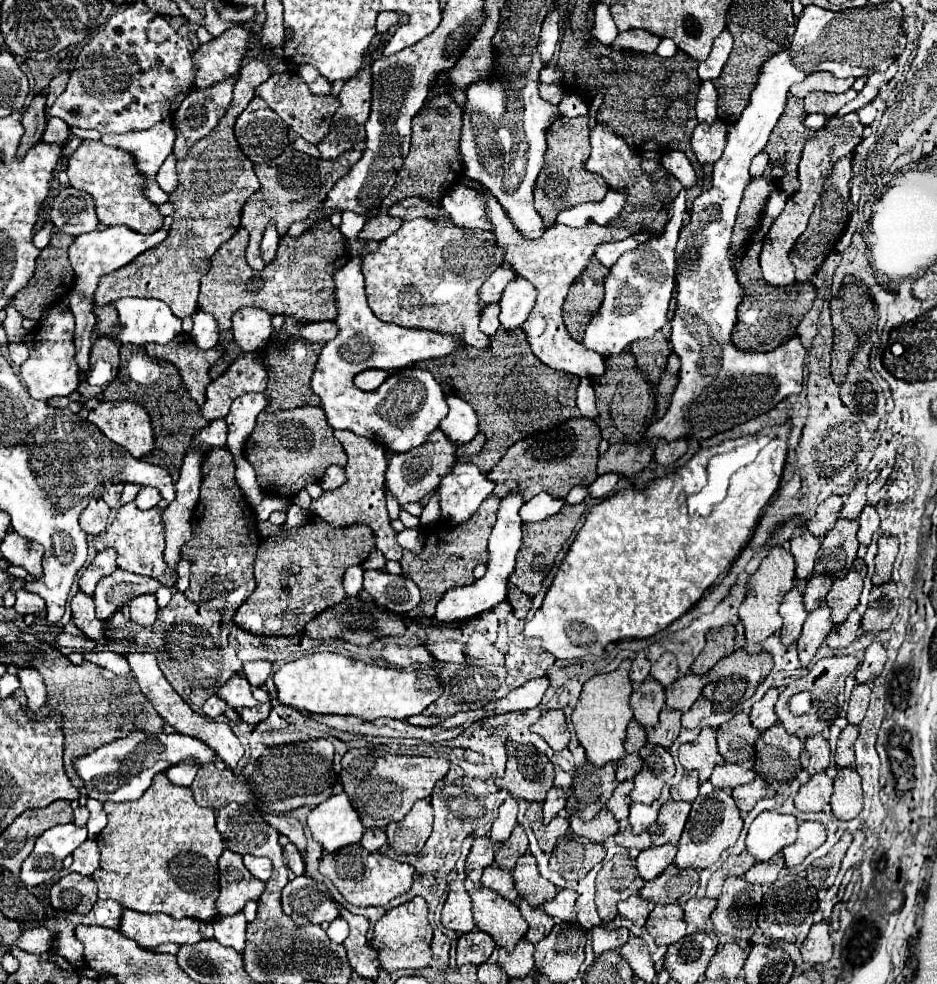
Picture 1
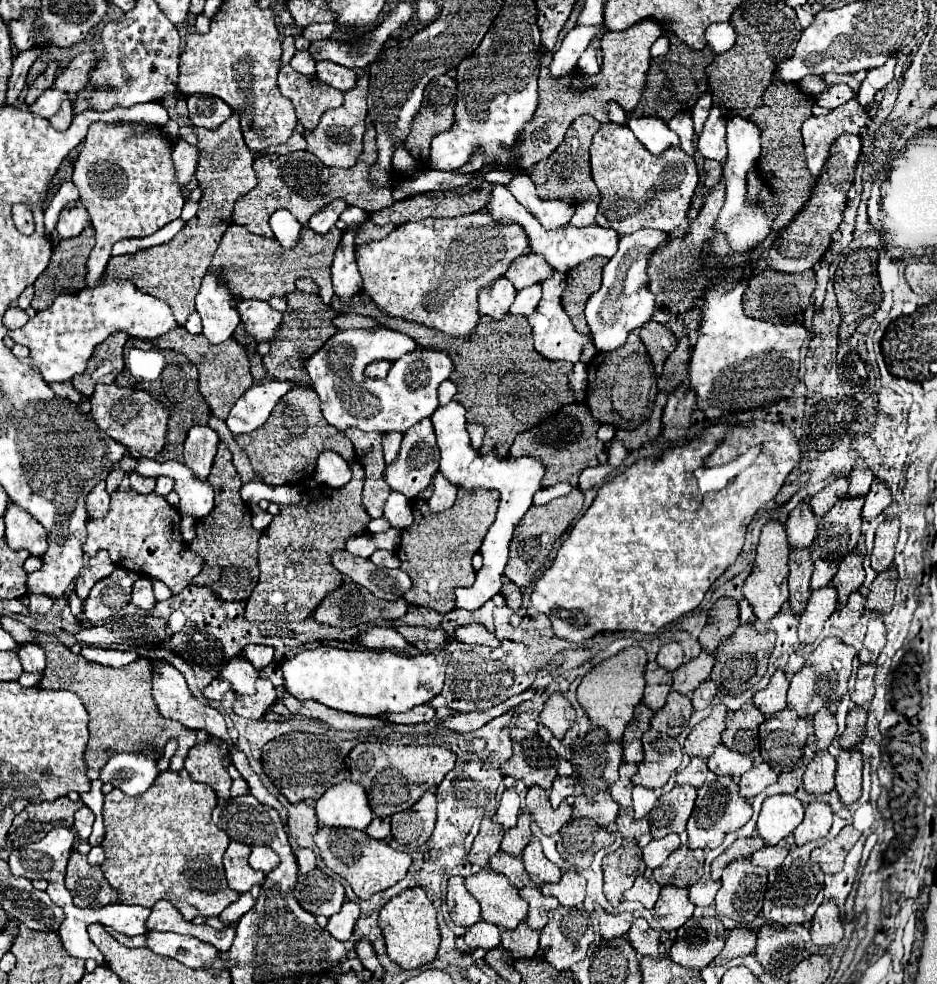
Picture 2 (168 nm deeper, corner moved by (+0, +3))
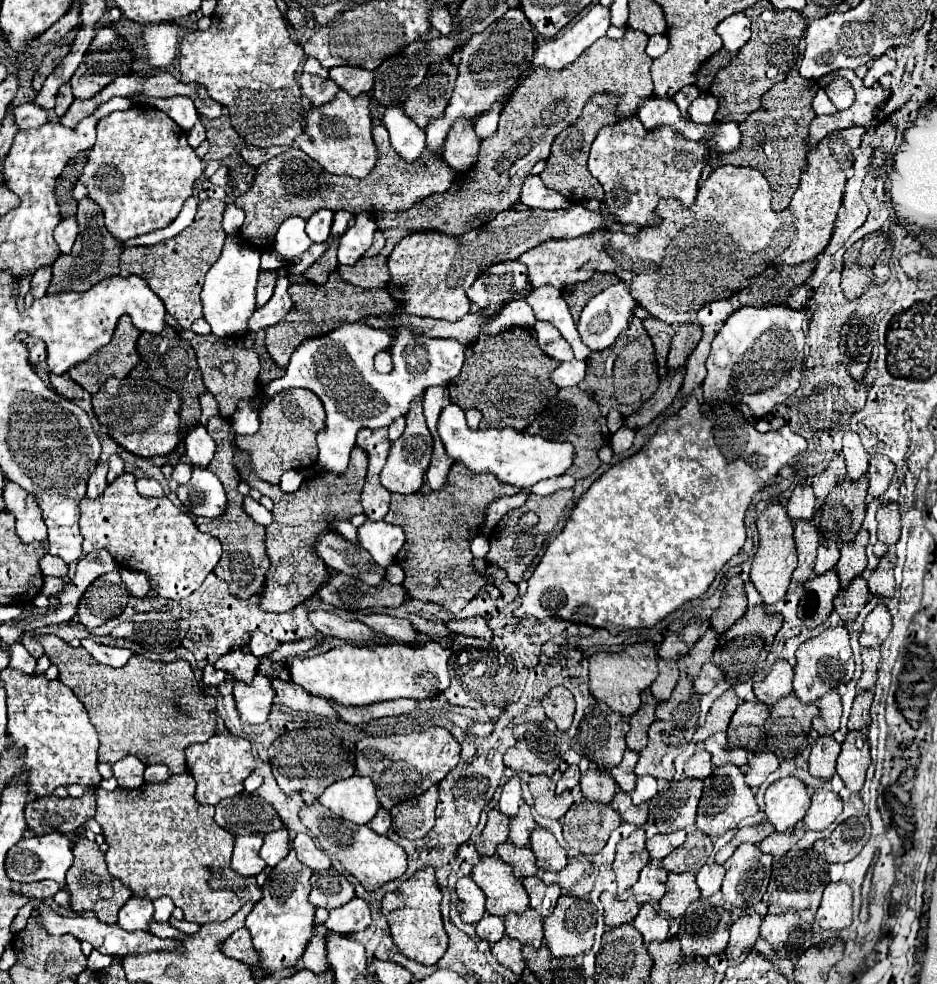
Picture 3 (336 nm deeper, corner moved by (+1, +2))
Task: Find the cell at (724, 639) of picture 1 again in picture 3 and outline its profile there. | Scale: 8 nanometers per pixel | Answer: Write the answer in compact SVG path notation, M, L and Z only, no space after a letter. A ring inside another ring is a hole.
M738 576L730 578L726 582L726 588L722 592L722 602L720 608L714 610L710 618L710 626L718 632L724 634L734 622L738 622L746 612L746 594L744 594L744 584Z

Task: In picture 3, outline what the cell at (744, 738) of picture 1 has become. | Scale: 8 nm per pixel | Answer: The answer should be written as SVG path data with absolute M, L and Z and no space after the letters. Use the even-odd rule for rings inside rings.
M742 702L730 724L728 724L728 742L732 746L744 748L746 752L760 752L764 748L762 740L762 726L766 718L770 716L770 710L764 708L760 702Z

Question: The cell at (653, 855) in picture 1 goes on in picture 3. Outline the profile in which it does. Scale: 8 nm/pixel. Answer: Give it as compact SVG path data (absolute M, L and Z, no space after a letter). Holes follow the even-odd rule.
M678 830L672 834L656 834L654 838L646 840L646 850L652 860L662 860L664 856L668 856L674 848L678 848L684 842L684 836L686 836L684 830Z

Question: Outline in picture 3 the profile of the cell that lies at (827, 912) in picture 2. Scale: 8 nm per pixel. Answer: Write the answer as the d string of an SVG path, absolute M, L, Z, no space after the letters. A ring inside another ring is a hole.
M828 884L814 920L822 930L844 930L852 922L852 888L848 884Z

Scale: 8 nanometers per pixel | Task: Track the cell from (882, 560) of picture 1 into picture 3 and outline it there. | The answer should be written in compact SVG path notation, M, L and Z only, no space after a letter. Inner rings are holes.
M886 504L876 512L876 520L878 520L878 540L874 544L874 554L878 558L882 558L900 538L900 512L896 504Z

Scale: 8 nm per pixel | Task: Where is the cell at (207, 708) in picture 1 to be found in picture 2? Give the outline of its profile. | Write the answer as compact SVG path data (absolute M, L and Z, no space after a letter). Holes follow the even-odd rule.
M213 679L213 681L203 689L203 695L205 695L207 699L217 699L217 701L221 701L223 695L225 695L225 691L229 691L229 689L231 689L229 683L225 683L225 681L221 681L221 679Z

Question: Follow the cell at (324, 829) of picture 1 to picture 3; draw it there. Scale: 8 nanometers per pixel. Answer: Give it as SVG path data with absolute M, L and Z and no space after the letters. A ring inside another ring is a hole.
M350 776L330 784L318 802L336 816L354 824L368 824L380 808L372 780L362 776Z

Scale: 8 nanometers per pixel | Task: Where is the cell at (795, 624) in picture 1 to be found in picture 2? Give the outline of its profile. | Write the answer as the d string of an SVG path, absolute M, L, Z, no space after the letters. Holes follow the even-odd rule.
M797 549L791 551L789 557L789 603L795 615L801 615L805 611L811 587L809 579L813 573L813 561L809 549Z

